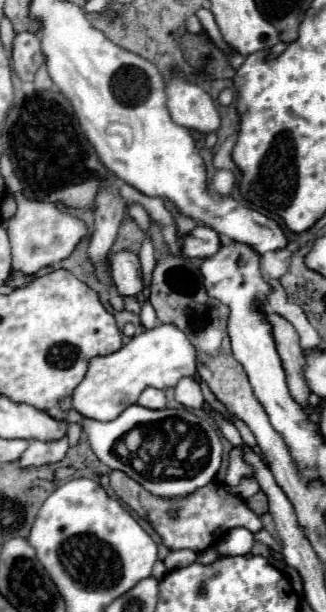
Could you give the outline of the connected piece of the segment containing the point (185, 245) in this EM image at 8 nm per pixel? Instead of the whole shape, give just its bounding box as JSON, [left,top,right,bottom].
[182,226,222,257]

